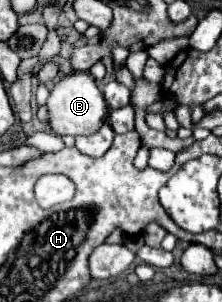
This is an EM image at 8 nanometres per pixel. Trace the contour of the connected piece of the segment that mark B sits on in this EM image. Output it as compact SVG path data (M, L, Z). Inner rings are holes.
M72 72L72 74L62 76L52 86L50 96L46 100L46 108L48 108L48 126L58 136L64 136L64 134L90 136L102 126L102 122L108 114L108 106L102 96L102 90L96 86L94 78L88 72Z

